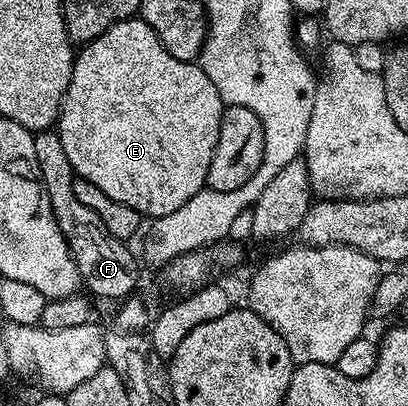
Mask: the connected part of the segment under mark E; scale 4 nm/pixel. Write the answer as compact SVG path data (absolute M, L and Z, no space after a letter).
M133 17L114 24L110 29L106 29L106 33L83 44L75 52L72 60L70 85L66 89L64 100L60 106L58 130L62 149L66 149L66 157L70 157L72 170L79 178L90 181L90 185L98 185L98 189L102 189L102 193L106 193L106 197L114 197L114 201L122 201L122 205L130 205L130 209L134 209L142 217L157 219L166 213L174 213L174 209L186 205L186 201L190 201L190 197L194 197L194 193L205 190L210 161L216 156L218 129L224 116L225 106L225 103L220 99L218 89L214 89L214 81L210 81L210 77L206 77L199 62L174 57L162 45L162 41L156 36L154 29L150 29L150 25L146 25L139 17Z

